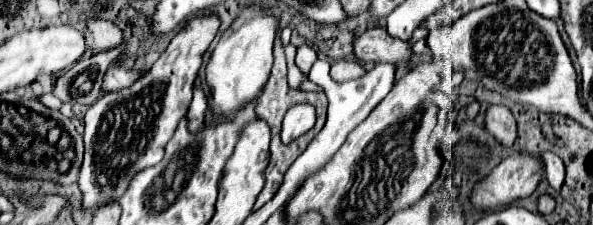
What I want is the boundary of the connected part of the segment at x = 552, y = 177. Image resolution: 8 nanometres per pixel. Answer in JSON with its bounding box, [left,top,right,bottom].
[543,152,565,192]

